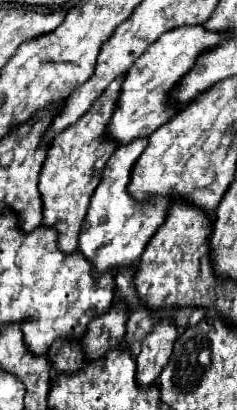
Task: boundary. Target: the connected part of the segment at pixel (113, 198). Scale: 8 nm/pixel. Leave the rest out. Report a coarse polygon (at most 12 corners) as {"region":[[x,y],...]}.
{"region":[[147,140],[117,148],[91,196],[79,250],[95,278],[135,266],[167,216],[129,200]]}

